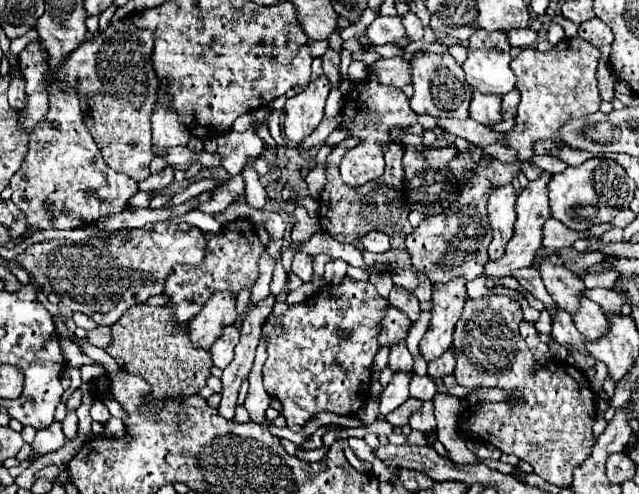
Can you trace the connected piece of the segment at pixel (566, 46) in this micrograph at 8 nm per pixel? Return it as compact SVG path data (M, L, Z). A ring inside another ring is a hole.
M571 37L555 45L549 53L539 53L537 49L523 49L517 59L511 61L511 69L517 75L517 91L521 93L521 103L519 103L519 113L515 117L515 129L507 133L511 139L511 147L519 151L521 159L531 159L533 155L533 143L537 139L559 139L559 127L571 119L571 117L585 117L589 113L599 111L601 97L597 91L597 65L599 65L599 49L587 43L581 37Z

